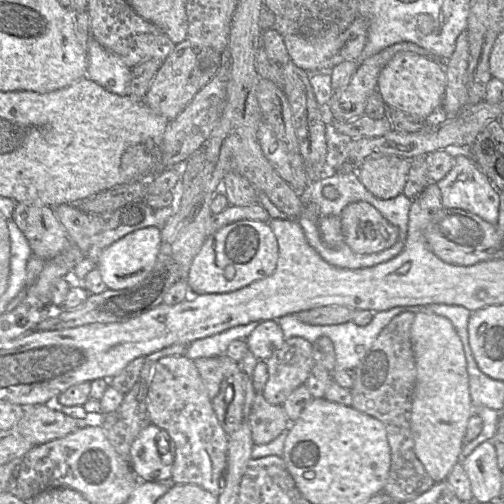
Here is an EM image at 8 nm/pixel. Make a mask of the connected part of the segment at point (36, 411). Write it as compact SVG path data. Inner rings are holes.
M45 404L24 407L24 413L15 426L14 433L33 445L64 437L80 427L77 419Z

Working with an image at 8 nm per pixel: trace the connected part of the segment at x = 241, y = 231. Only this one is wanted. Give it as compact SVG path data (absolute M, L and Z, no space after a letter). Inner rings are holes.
M245 219L225 225L206 238L193 258L187 275L189 294L227 293L241 289L270 276L276 269L278 258L278 242L269 223ZM229 265L235 268L232 279L224 275L224 269Z

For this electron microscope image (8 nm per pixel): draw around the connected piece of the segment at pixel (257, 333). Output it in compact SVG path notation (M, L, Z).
M277 320L259 322L257 327L246 338L248 351L258 360L267 360L281 348L285 341L282 329Z

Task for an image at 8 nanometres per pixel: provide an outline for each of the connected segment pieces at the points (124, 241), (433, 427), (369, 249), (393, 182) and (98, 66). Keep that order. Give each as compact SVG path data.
M149 226L130 232L107 248L98 257L95 268L108 289L130 288L142 281L153 268L160 250L160 229Z
M416 313L410 340L417 368L411 414L415 453L437 483L447 480L455 464L462 460L464 437L473 415L467 361L459 335L451 321L443 316Z
M348 204L340 214L344 242L358 254L373 254L392 247L399 230L371 204Z
M372 156L357 165L359 179L375 197L386 200L403 192L410 160L398 156Z
M94 38L89 39L87 48L86 77L108 92L128 95L132 68L119 55L102 47Z

